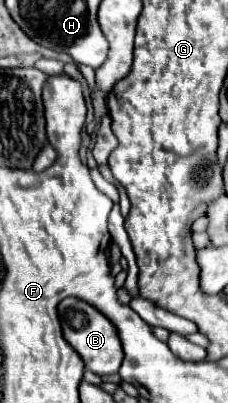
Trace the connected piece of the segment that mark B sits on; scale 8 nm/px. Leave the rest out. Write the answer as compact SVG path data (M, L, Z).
M68 297L68 299L60 301L58 317L60 317L64 339L82 357L84 369L88 369L96 375L114 375L114 373L118 373L124 353L122 353L122 343L118 339L118 333L116 333L116 329L110 321L106 321L88 303L84 303L80 299L74 299L74 297Z

